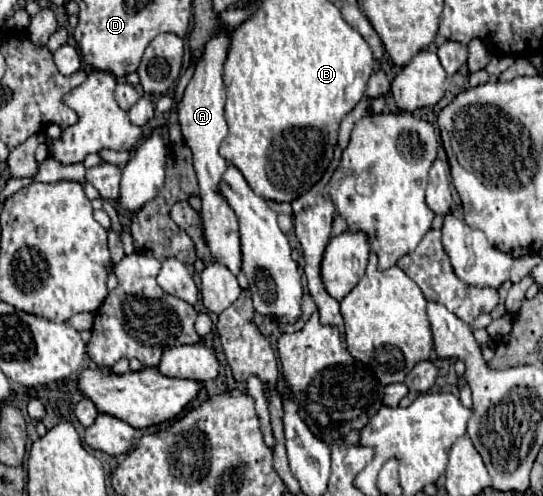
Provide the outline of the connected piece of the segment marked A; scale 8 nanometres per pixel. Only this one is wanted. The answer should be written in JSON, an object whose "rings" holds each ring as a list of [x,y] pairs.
{"rings":[[[218,35],[208,41],[202,59],[196,65],[194,77],[190,79],[180,103],[178,103],[178,125],[182,127],[184,141],[192,149],[194,155],[194,171],[198,175],[200,185],[200,199],[202,199],[202,221],[204,221],[204,237],[210,247],[210,253],[216,257],[218,263],[226,265],[234,275],[242,267],[242,251],[240,251],[240,229],[236,213],[228,207],[222,191],[220,181],[224,171],[228,169],[226,159],[218,153],[222,139],[228,135],[228,127],[224,121],[224,83],[222,83],[222,65],[228,53],[230,37]]]}

